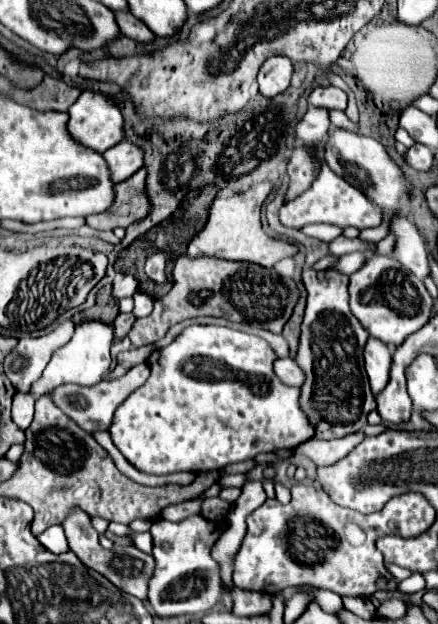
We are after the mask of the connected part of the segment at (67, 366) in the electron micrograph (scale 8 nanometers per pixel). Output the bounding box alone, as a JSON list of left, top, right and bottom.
[31,320,113,396]

